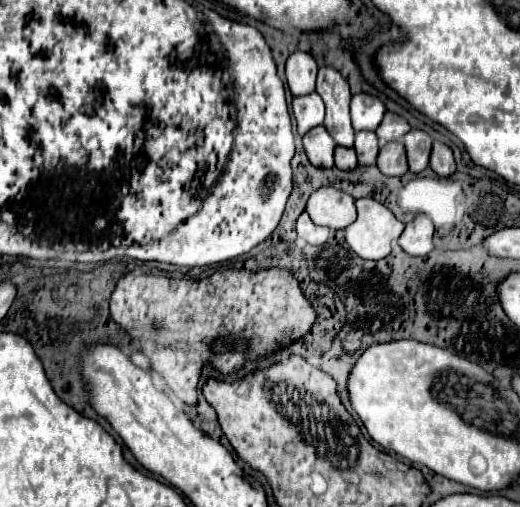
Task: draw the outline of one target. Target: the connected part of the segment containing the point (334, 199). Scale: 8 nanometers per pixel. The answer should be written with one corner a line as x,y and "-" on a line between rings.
324,186
318,188
308,204
306,212
310,214
312,222
318,226
326,226
332,230
344,230
356,220
356,208
354,198
346,192
340,192
336,188

